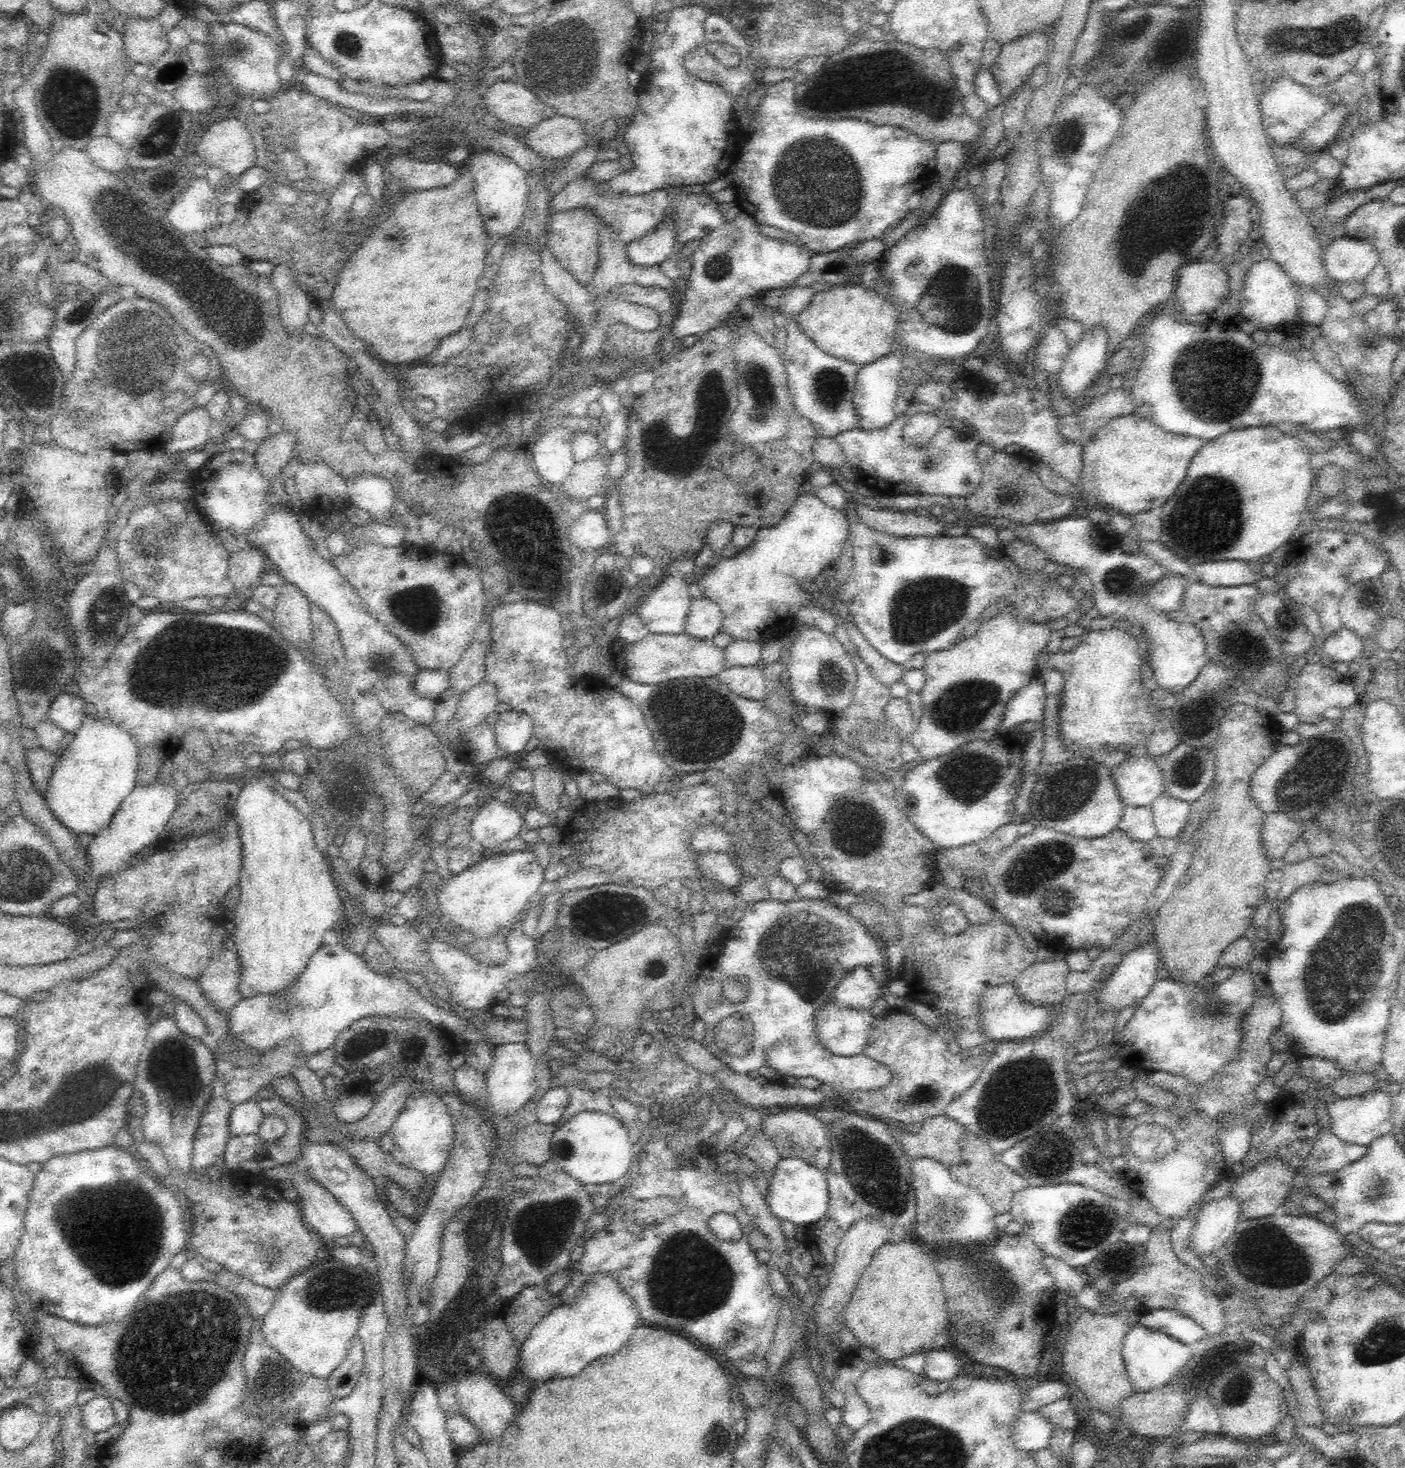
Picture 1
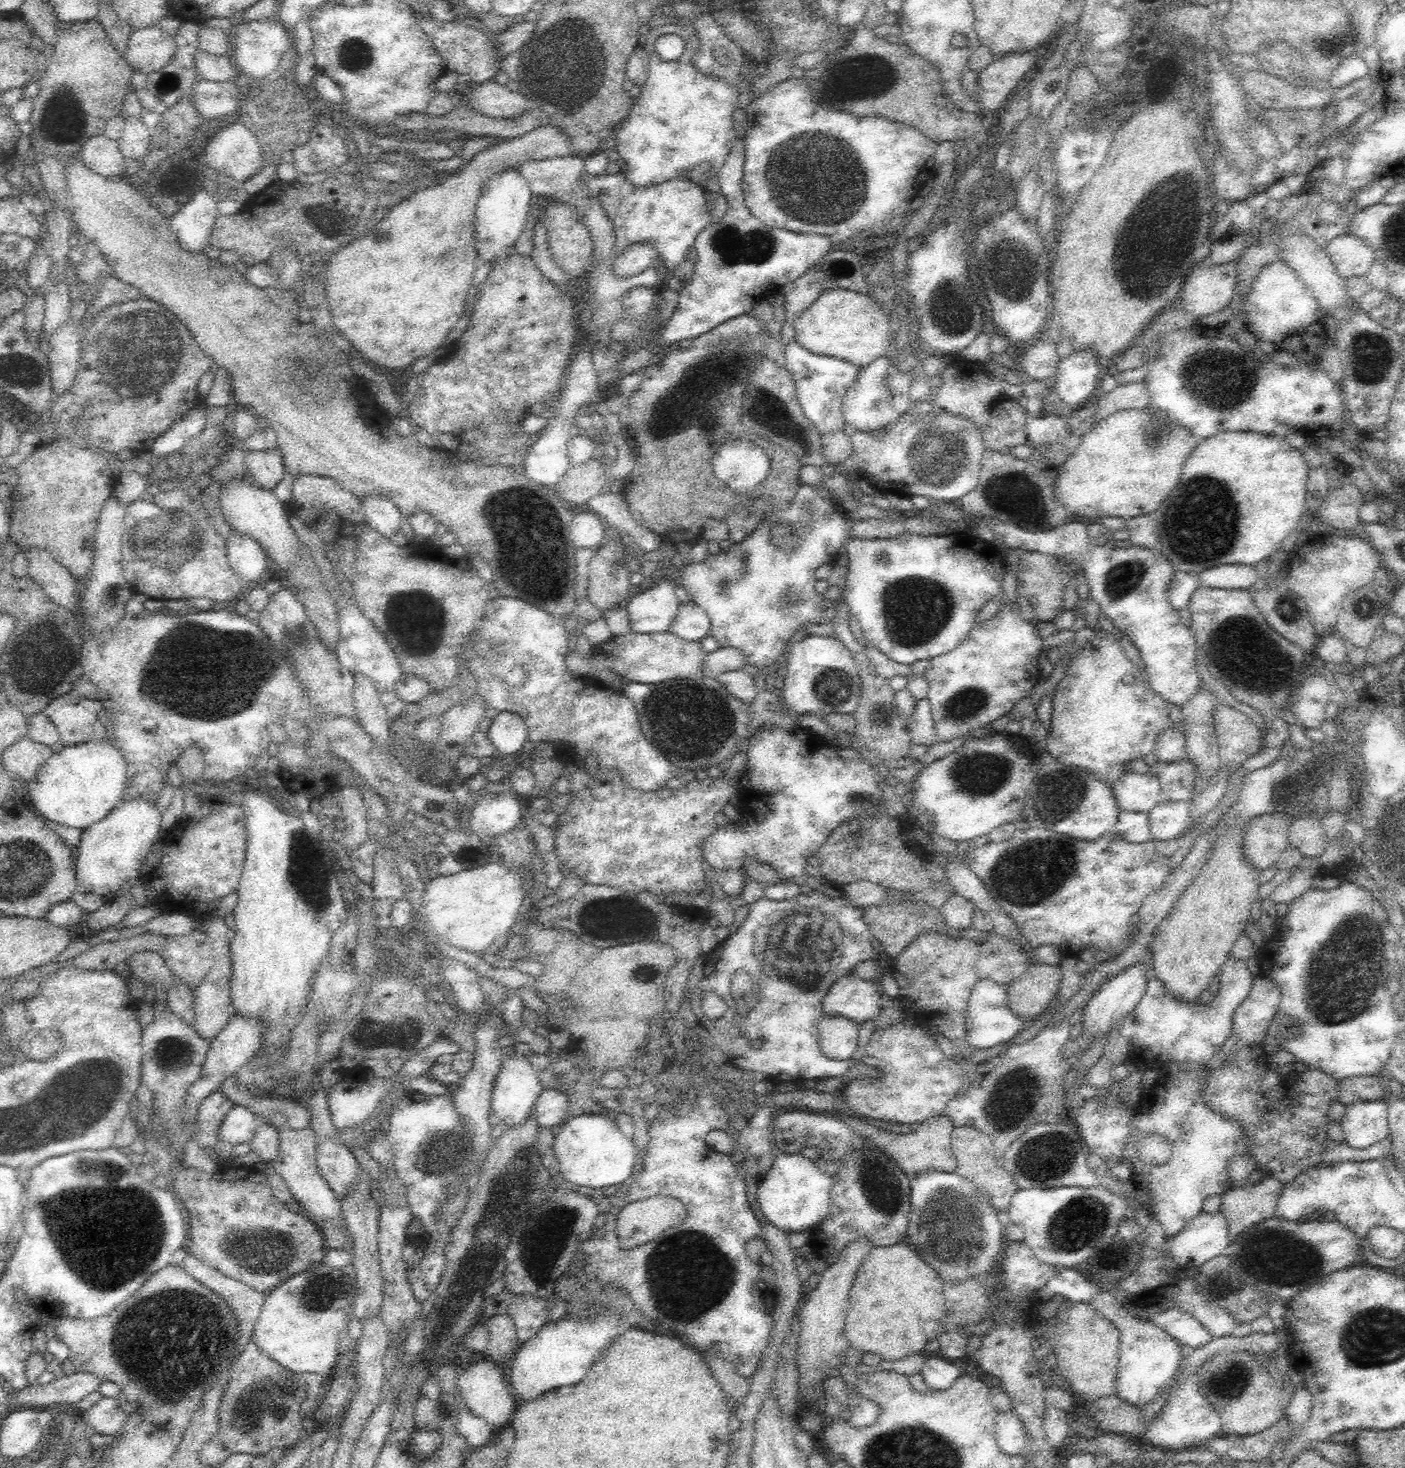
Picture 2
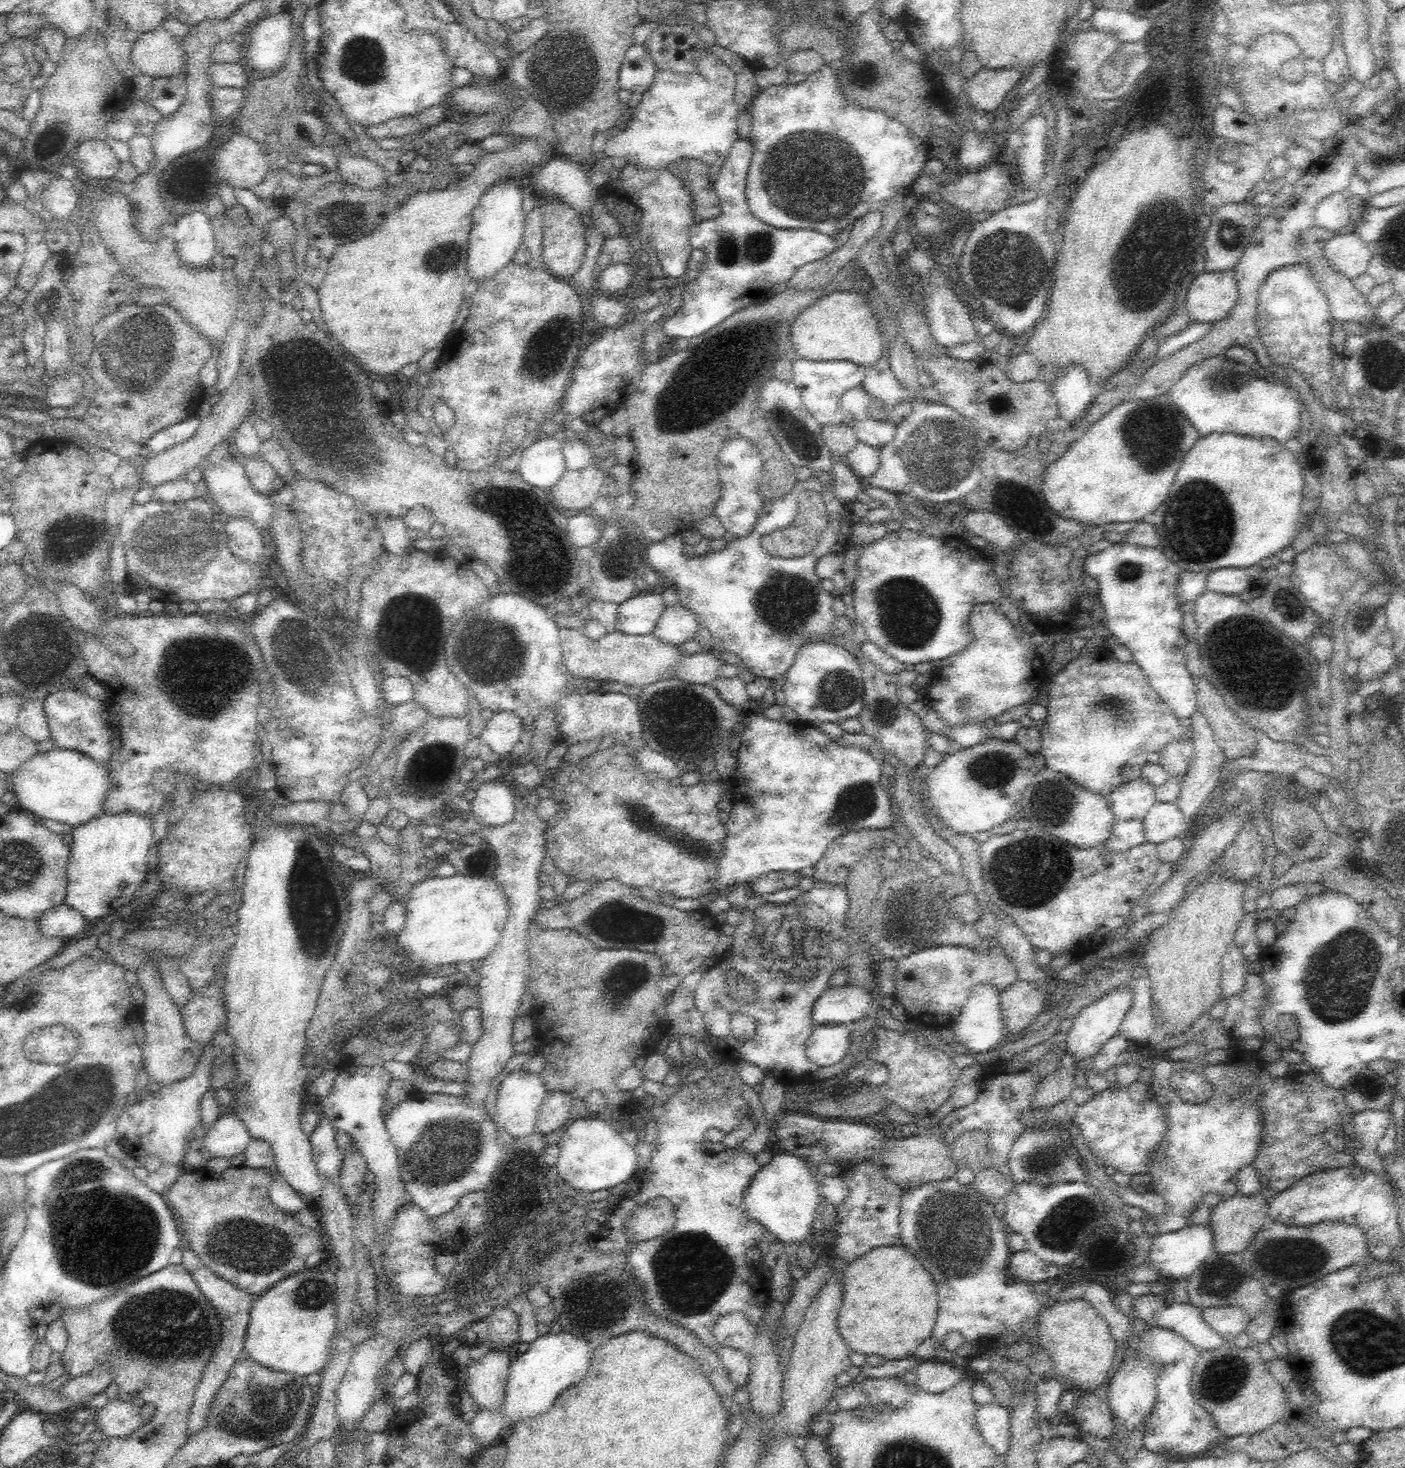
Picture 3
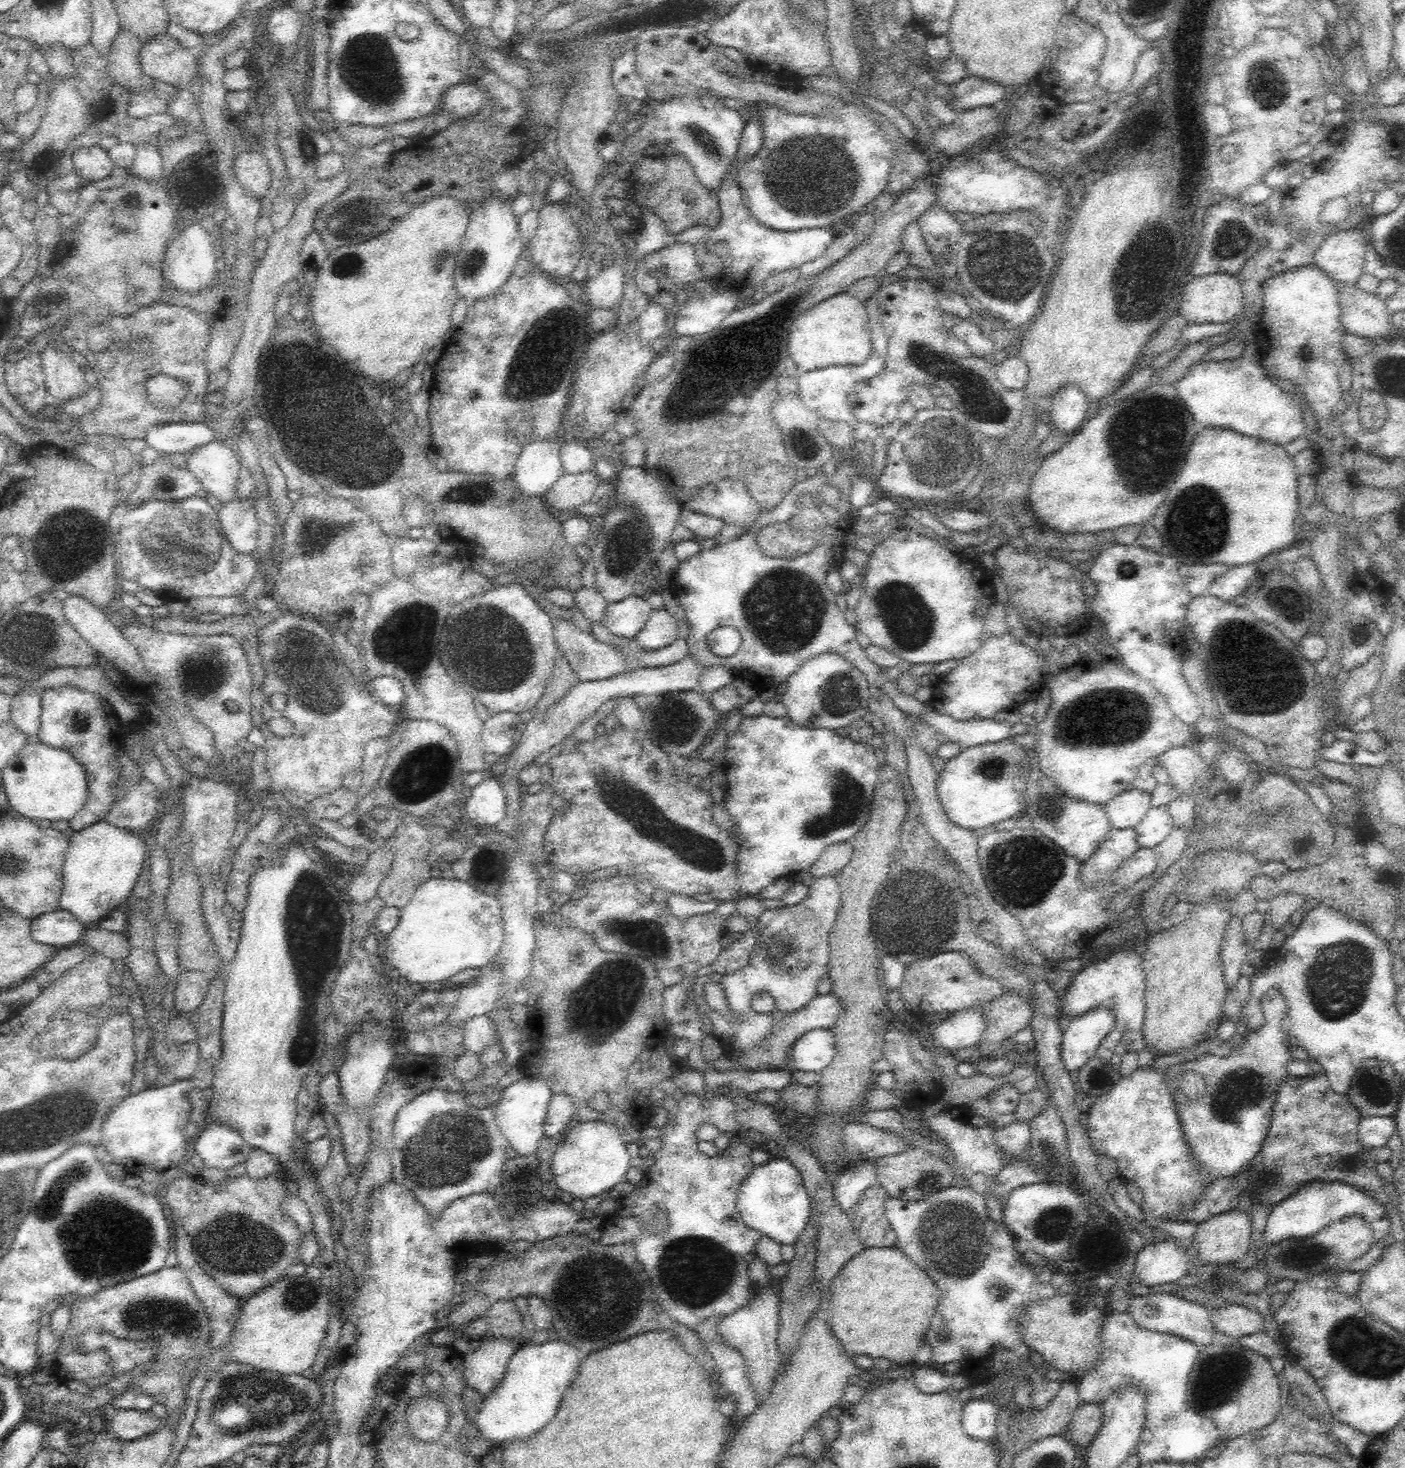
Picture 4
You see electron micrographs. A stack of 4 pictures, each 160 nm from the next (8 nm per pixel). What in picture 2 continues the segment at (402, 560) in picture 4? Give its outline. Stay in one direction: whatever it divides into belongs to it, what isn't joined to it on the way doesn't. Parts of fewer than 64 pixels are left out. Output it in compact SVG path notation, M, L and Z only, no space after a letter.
M370 494L361 501L367 528L373 528L380 534L392 538L398 532L400 522L405 519L400 509L389 498L379 494Z

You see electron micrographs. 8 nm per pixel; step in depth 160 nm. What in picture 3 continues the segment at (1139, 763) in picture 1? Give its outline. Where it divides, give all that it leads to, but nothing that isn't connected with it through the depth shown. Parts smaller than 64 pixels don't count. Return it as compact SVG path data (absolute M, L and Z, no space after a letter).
M1142 778L1130 780L1114 788L1107 799L1116 821L1143 820L1157 801L1153 784Z

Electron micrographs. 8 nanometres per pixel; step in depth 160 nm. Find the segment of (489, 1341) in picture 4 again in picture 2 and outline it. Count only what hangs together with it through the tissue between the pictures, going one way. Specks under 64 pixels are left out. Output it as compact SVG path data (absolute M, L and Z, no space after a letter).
M486 1358L484 1362L472 1363L458 1378L458 1388L462 1400L476 1416L483 1418L490 1423L494 1429L499 1430L507 1422L511 1422L513 1412L517 1407L517 1399L508 1392L504 1384L503 1376L506 1373L506 1366L501 1366Z

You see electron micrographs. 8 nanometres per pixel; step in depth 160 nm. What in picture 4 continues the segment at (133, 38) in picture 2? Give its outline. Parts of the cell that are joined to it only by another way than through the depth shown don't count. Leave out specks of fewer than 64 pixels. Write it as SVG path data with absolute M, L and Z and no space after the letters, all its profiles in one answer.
M167 33L144 42L140 50L140 67L147 77L165 82L173 89L188 89L199 70L196 54Z

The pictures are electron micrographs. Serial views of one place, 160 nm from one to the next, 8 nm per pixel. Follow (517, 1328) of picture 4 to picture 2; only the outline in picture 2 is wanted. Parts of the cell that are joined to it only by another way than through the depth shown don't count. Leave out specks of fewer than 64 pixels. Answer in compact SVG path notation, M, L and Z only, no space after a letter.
M508 1313L488 1320L489 1339L485 1354L488 1359L501 1366L508 1366L522 1342L517 1337L513 1318Z

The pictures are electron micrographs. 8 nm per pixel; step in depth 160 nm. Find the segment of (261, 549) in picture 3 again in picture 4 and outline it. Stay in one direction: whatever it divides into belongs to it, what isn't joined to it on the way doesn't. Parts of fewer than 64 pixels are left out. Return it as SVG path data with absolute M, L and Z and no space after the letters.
M234 499L224 503L219 519L226 540L242 554L252 554L257 547L259 524L250 499Z

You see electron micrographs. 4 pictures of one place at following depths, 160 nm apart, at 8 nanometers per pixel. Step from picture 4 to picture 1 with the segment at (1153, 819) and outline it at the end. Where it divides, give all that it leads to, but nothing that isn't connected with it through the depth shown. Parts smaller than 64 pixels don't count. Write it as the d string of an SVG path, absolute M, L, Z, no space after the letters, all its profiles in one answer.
M1162 793L1150 807L1157 835L1162 838L1178 838L1189 823L1191 806L1190 802Z

